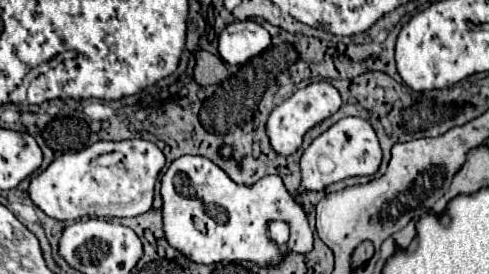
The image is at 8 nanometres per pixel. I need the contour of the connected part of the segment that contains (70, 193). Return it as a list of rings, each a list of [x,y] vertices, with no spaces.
[[[101,140],[81,152],[55,158],[47,170],[31,180],[29,198],[55,220],[77,220],[85,216],[131,218],[145,214],[153,206],[155,180],[163,166],[165,154],[151,140]]]

